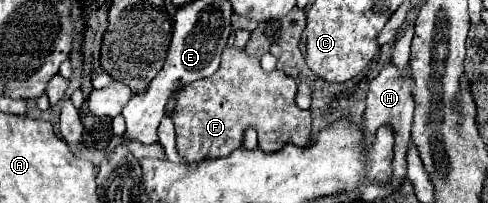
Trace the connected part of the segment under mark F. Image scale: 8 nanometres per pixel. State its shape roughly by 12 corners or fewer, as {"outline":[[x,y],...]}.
{"outline":[[228,46],[176,94],[176,152],[306,146],[296,82]]}

